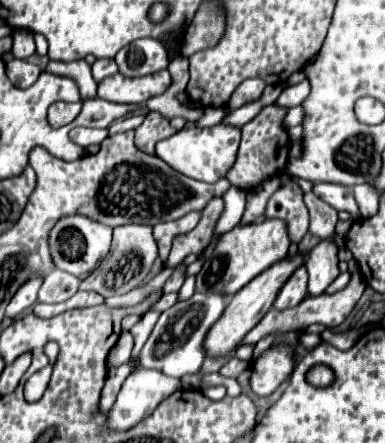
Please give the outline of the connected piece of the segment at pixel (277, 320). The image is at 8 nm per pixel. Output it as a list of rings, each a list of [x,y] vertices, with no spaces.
[[[354,271],[352,273],[352,281],[348,283],[348,287],[346,289],[342,289],[342,291],[338,291],[338,293],[334,293],[334,295],[328,295],[328,293],[322,293],[322,295],[318,295],[318,297],[306,297],[298,307],[292,307],[292,309],[284,309],[284,311],[276,311],[276,309],[270,309],[264,317],[262,317],[262,321],[244,337],[244,341],[242,343],[258,343],[264,335],[268,335],[268,333],[286,333],[286,331],[296,331],[296,329],[304,329],[304,327],[308,327],[308,325],[312,325],[312,323],[320,323],[320,325],[326,325],[326,327],[336,327],[336,325],[340,325],[348,315],[350,315],[350,311],[354,309],[354,305],[358,303],[358,299],[360,299],[360,295],[364,293],[364,289],[366,289],[366,281],[364,281],[364,277],[362,277],[362,273],[360,271]]]

